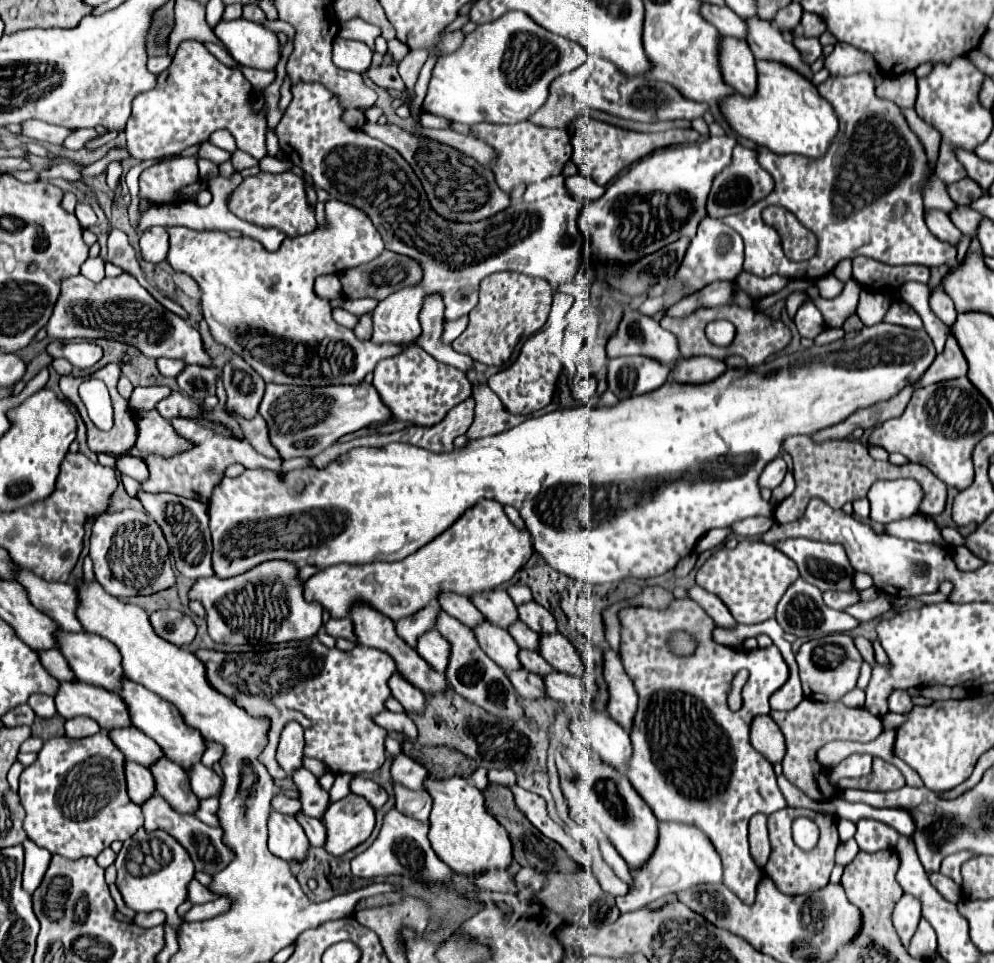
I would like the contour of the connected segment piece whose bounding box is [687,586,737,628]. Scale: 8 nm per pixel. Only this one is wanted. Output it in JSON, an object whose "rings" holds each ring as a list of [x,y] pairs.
{"rings":[[[693,586],[687,590],[689,598],[695,600],[713,620],[717,626],[723,626],[723,628],[733,628],[737,622],[733,620],[733,616],[727,612],[727,606],[711,592],[705,592],[701,586]]]}

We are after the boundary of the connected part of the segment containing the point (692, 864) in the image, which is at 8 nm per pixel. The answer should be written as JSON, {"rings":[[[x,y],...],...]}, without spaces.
{"rings":[[[659,822],[659,838],[647,864],[641,868],[629,868],[633,886],[625,896],[617,896],[617,908],[621,912],[633,912],[645,908],[653,900],[665,898],[679,890],[687,890],[695,884],[713,884],[723,880],[723,866],[709,838],[691,824]]]}

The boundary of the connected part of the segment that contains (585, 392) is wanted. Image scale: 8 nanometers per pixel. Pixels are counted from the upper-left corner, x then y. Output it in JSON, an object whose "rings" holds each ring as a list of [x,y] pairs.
{"rings":[[[591,378],[591,380],[585,380],[585,382],[581,382],[579,384],[579,390],[575,392],[575,402],[577,404],[581,404],[581,402],[585,402],[585,400],[589,400],[591,396],[595,396],[595,392],[597,392],[597,380],[595,378]]]}

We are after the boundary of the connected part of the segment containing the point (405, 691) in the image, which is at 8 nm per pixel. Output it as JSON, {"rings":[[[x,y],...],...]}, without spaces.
{"rings":[[[395,672],[389,678],[389,690],[391,690],[391,696],[395,700],[399,700],[399,704],[407,712],[423,712],[425,694],[417,686],[413,686],[411,682],[407,682],[399,672]]]}

